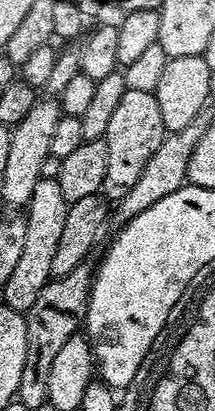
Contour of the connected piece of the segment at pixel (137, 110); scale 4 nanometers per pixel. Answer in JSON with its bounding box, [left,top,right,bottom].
[100,88,165,202]

